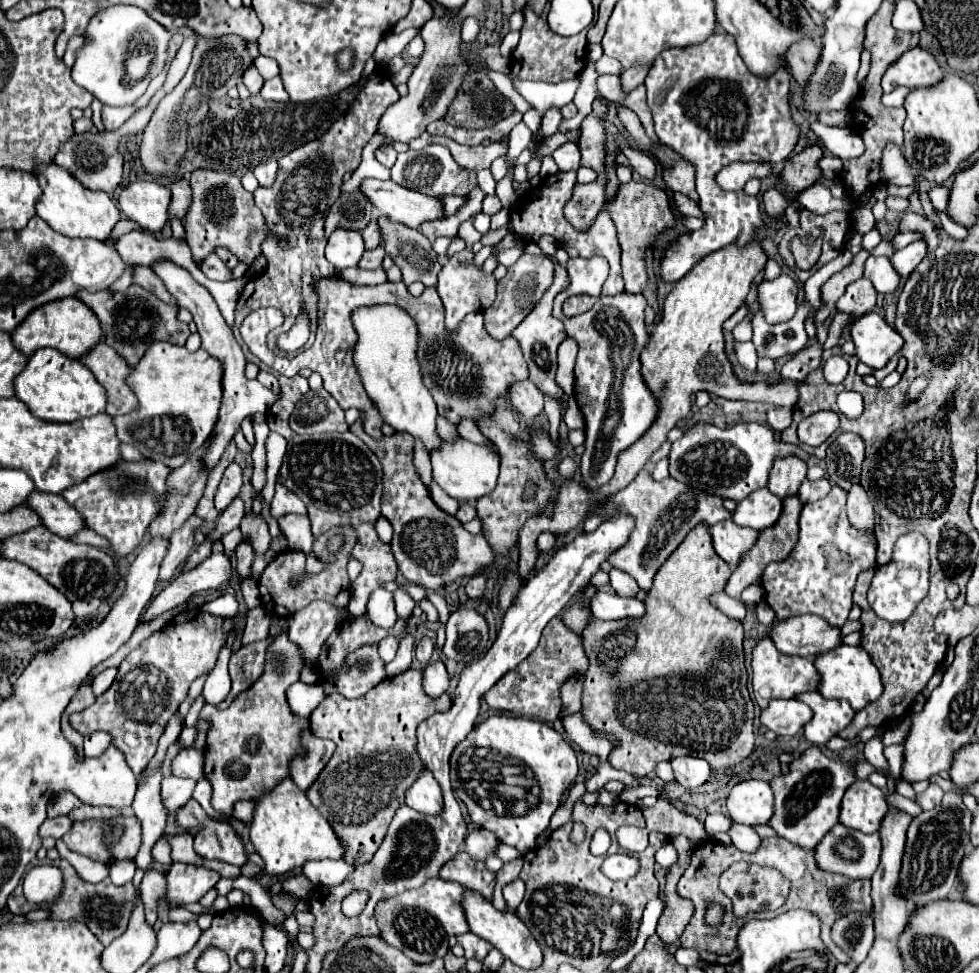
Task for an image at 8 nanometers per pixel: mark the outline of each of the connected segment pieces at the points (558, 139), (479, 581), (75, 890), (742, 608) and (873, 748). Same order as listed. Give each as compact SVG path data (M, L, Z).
M580 131L554 133L554 135L546 137L546 139L544 139L544 143L542 143L542 145L538 145L538 147L532 151L532 155L534 155L534 157L538 157L538 155L542 155L542 157L552 155L552 153L562 145L562 143L566 143L566 141L570 141L570 139L578 139L578 135L580 135Z
M478 573L474 575L468 583L466 583L466 595L470 599L478 599L484 595L484 589L486 589L486 575L484 573Z
M56 859L54 865L60 867L64 873L64 897L52 907L52 919L78 921L78 923L86 923L86 925L90 925L90 921L92 921L92 925L90 925L92 933L98 937L98 941L104 947L108 947L110 941L120 937L128 927L128 919L136 905L136 887L132 885L132 881L116 887L110 881L110 877L92 885L92 883L86 883L66 859Z
M726 593L714 595L714 597L712 597L712 603L714 603L722 613L726 613L728 617L734 617L734 619L740 619L740 621L746 617L746 605L741 600L728 597Z
M884 723L884 725L880 727L880 733L876 733L876 735L874 735L870 741L866 741L866 745L864 745L864 757L866 757L866 761L872 763L874 767L882 769L884 775L888 773L888 763L886 763L886 757L884 757L884 753L882 753L882 749L884 749L884 745L882 745L882 735L884 735L886 729L888 729L888 723Z

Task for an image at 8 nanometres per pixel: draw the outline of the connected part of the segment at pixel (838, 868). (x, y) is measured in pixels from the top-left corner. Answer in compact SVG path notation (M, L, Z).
M838 823L816 847L816 859L820 869L824 871L834 871L834 873L842 873L846 877L860 877L860 879L870 879L872 873L876 871L876 865L880 861L880 851L882 851L882 843L880 843L880 833L872 833L866 835L862 831L850 829L842 823Z

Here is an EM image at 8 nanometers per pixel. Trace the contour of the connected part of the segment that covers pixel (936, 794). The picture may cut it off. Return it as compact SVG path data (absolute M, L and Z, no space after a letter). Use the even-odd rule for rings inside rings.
M930 783L930 787L928 787L922 795L918 795L918 805L920 805L924 811L934 809L936 805L940 805L942 795L944 795L944 791L942 791L936 783Z

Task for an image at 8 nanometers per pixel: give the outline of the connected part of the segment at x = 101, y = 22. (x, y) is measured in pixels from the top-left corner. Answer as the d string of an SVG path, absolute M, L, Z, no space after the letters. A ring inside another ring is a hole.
M134 5L106 7L90 19L84 31L84 45L76 51L76 63L72 67L72 77L80 87L90 91L104 105L132 105L138 97L144 95L144 91L148 89L148 83L162 71L166 57L168 57L168 41L170 41L170 33L164 31L162 25L156 23L148 13L144 13L144 9L134 7ZM140 31L150 31L154 41L158 41L160 49L158 49L158 55L154 57L150 73L144 79L130 83L124 79L124 73L126 73L124 61L128 55L128 43L132 35Z

